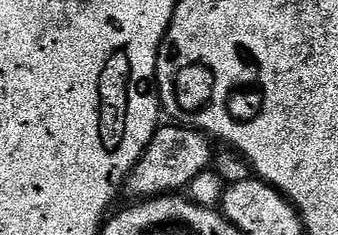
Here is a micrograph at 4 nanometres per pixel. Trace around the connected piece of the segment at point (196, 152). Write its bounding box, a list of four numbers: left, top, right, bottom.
[126,124,214,200]

